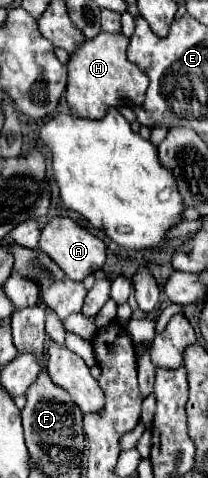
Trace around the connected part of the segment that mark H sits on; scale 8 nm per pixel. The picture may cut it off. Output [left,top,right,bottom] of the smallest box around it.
[66,33,148,119]

